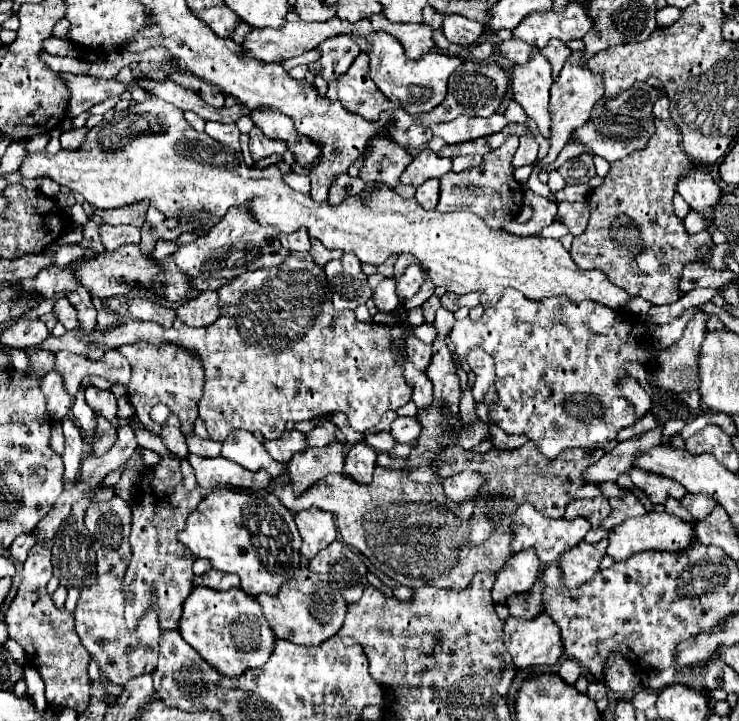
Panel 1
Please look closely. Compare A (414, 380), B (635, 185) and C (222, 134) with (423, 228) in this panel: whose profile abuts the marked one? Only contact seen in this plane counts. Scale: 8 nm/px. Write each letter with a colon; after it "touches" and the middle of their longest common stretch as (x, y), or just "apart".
A: apart
B: touches (601, 271)
C: touches (221, 142)

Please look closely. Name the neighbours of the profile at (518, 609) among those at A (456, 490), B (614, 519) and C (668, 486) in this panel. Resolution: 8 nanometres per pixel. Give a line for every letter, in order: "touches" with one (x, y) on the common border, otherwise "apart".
A: apart
B: apart
C: apart

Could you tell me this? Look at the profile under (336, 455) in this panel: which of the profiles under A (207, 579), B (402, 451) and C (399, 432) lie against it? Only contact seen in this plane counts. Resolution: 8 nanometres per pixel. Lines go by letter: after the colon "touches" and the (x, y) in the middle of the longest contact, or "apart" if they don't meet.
A: apart
B: apart
C: apart

